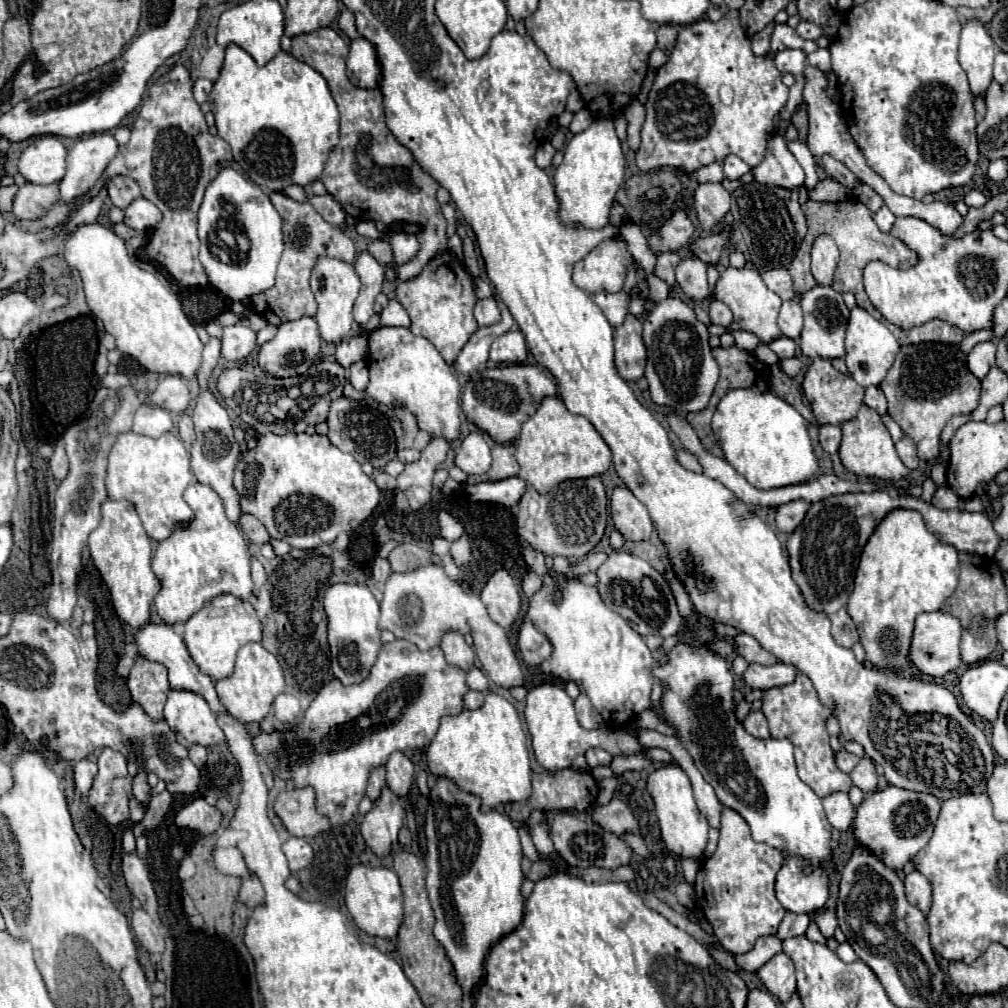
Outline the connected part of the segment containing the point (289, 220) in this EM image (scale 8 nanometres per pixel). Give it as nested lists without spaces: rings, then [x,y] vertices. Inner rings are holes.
[[[270,192],[270,200],[274,208],[280,212],[284,220],[284,254],[278,264],[276,272],[276,284],[268,292],[262,292],[252,298],[254,312],[266,318],[270,324],[280,326],[290,320],[298,320],[302,316],[314,316],[316,314],[316,300],[310,290],[308,278],[310,278],[310,268],[320,256],[330,256],[330,258],[340,258],[344,262],[354,262],[354,244],[350,238],[332,238],[334,226],[328,224],[310,202],[298,202],[282,192]]]

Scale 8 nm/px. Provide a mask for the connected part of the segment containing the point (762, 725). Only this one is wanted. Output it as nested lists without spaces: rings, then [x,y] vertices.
[[[762,710],[750,712],[750,714],[746,716],[746,720],[744,720],[744,728],[746,728],[752,736],[756,736],[756,738],[768,738],[768,736],[770,736],[770,732],[768,732],[768,720],[766,720],[766,716],[764,716]]]

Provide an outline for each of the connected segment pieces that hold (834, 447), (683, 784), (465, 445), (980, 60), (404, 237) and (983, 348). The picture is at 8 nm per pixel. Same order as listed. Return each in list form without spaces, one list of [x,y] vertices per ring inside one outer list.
[[[832,424],[820,426],[820,446],[824,448],[824,452],[836,454],[840,448],[840,440],[842,440],[840,426],[832,426]]]
[[[674,762],[660,766],[654,772],[650,772],[650,776],[646,780],[646,790],[650,792],[650,796],[654,800],[658,822],[660,822],[660,832],[662,832],[662,838],[664,838],[666,846],[670,848],[670,852],[674,852],[676,856],[702,858],[702,852],[708,842],[710,826],[708,826],[706,818],[696,808],[690,778],[686,776],[686,772]]]
[[[470,432],[466,438],[462,438],[456,448],[454,462],[466,474],[484,474],[492,464],[490,446],[484,436],[480,432]]]
[[[968,22],[960,38],[960,66],[964,68],[972,96],[986,96],[992,82],[992,66],[998,48],[992,42],[988,28],[978,22]]]
[[[398,232],[398,234],[390,234],[390,238],[386,238],[392,246],[392,262],[384,264],[384,270],[386,270],[386,280],[394,280],[398,276],[396,268],[410,262],[412,256],[418,252],[418,240],[416,236],[412,234],[404,234],[404,232]]]
[[[994,342],[976,344],[968,354],[968,370],[976,378],[982,380],[988,374],[988,370],[994,366],[994,356],[996,356],[996,344]]]

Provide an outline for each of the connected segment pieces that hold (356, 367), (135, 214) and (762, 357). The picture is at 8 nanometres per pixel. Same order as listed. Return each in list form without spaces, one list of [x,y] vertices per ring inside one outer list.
[[[356,362],[350,366],[350,384],[356,388],[356,390],[366,390],[366,384],[370,382],[370,374],[368,374],[368,368],[364,362]]]
[[[146,198],[134,200],[124,210],[124,224],[134,230],[148,230],[162,218],[162,212]]]
[[[765,343],[760,344],[754,352],[754,356],[767,365],[773,365],[779,361],[778,356]]]

